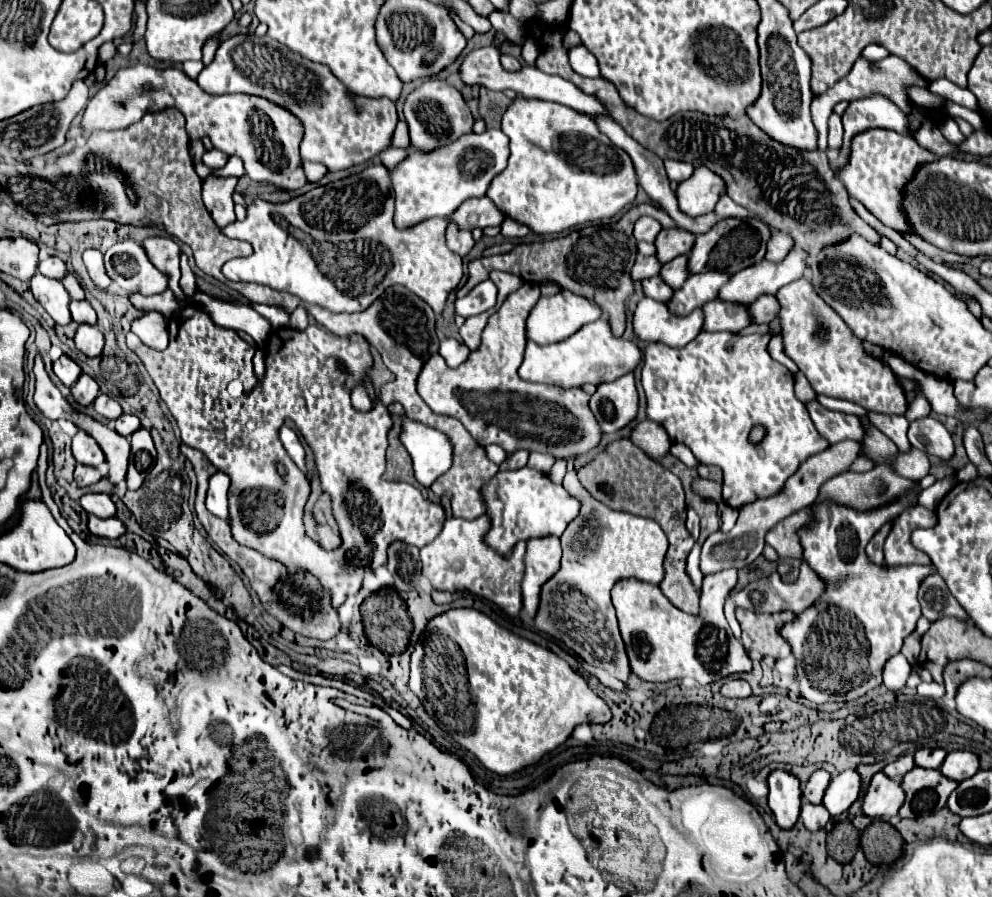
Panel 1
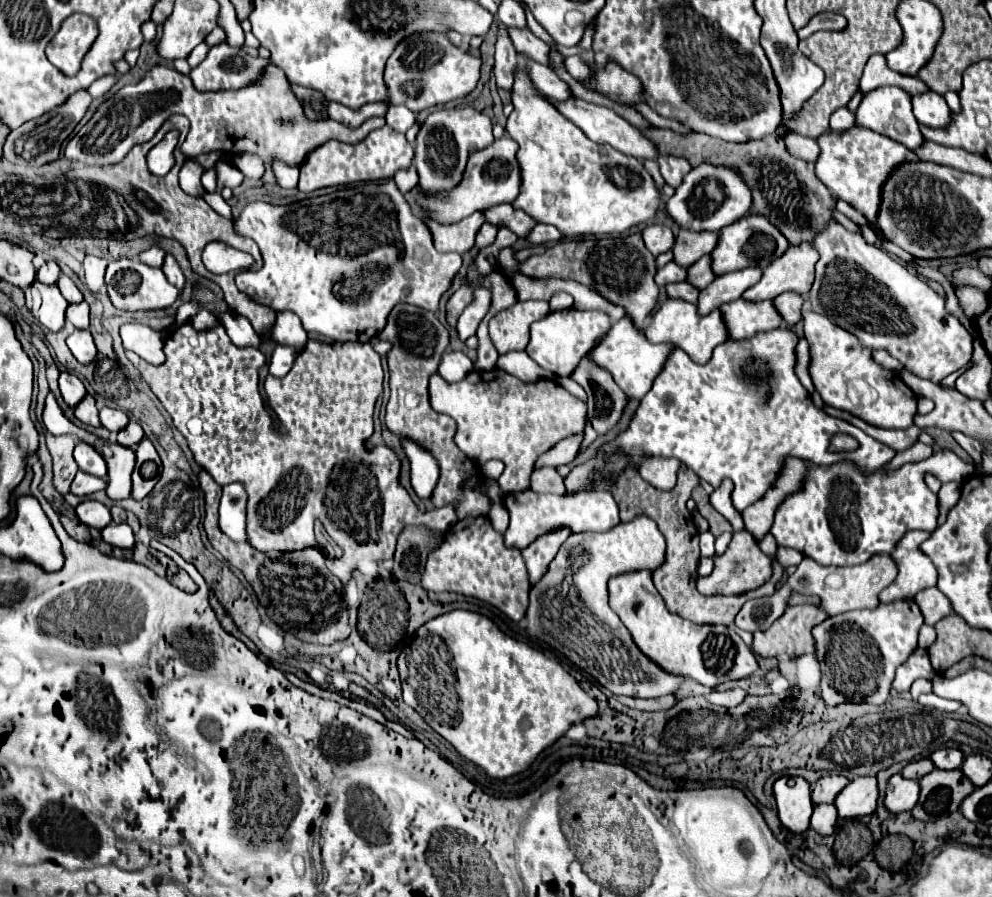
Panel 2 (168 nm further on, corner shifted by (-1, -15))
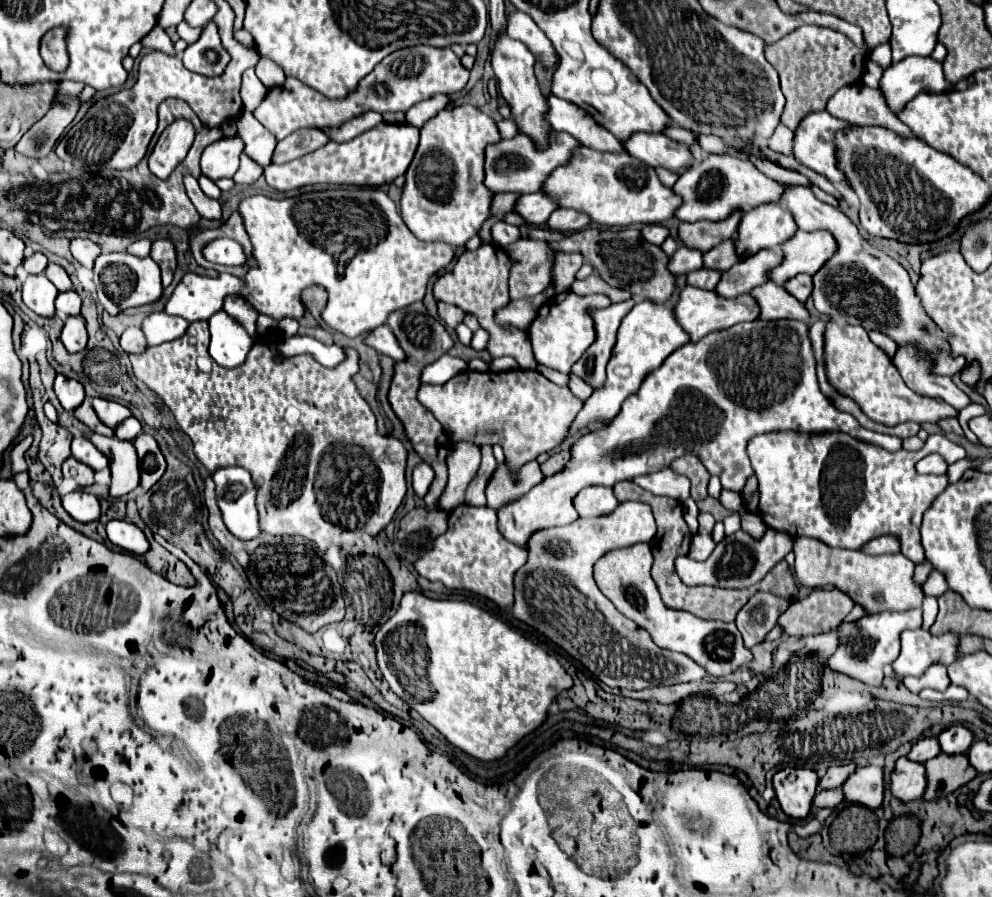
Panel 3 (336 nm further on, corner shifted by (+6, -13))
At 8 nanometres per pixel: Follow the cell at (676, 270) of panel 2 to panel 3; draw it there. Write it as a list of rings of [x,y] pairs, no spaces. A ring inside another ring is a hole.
[[[684,245],[684,247],[680,247],[680,249],[672,255],[668,269],[670,269],[672,273],[686,275],[686,273],[696,271],[696,269],[702,267],[702,261],[704,261],[702,257],[704,257],[704,253],[700,253],[698,249],[692,249],[692,247],[686,247],[686,245]]]

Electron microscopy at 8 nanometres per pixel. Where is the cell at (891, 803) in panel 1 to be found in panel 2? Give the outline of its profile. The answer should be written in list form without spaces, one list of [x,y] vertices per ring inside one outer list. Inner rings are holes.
[[[893,775],[887,783],[883,805],[891,815],[899,815],[903,811],[911,811],[917,799],[919,799],[919,783],[903,779],[901,775]]]

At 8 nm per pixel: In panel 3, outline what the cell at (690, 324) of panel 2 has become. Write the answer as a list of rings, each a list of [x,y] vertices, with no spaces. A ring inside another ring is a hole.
[[[690,285],[680,293],[680,301],[676,303],[674,311],[676,311],[678,323],[684,327],[684,331],[688,331],[692,341],[700,341],[704,335],[712,331],[728,329],[742,321],[754,321],[760,315],[760,307],[756,305],[756,299],[752,295],[740,295],[734,299],[726,299],[726,297],[720,297],[716,291],[696,289]]]

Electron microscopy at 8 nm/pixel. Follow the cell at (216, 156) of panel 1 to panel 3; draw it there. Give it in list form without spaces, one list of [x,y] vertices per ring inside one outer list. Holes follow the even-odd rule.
[[[200,177],[198,179],[200,181],[200,187],[202,187],[202,191],[208,195],[208,197],[212,197],[212,199],[218,199],[220,195],[222,195],[222,191],[218,189],[218,185],[212,181],[212,179],[208,179],[208,177]]]

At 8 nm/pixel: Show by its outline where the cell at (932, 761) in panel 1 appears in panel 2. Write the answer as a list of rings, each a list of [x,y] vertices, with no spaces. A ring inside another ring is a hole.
[[[941,749],[941,751],[935,751],[931,755],[931,761],[935,763],[937,769],[951,771],[951,769],[959,769],[961,767],[963,753],[959,749]]]

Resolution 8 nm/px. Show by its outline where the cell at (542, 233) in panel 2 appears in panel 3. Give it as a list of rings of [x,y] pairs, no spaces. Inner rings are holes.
[[[556,209],[550,219],[548,219],[548,227],[554,229],[554,231],[562,231],[562,233],[572,233],[572,231],[580,231],[584,227],[588,227],[590,223],[590,217],[582,211],[576,211],[576,209]]]

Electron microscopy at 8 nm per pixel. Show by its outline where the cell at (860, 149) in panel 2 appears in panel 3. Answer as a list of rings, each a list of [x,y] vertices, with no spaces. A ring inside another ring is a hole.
[[[828,111],[808,113],[794,131],[792,155],[806,167],[828,177],[834,183],[846,185],[848,181],[836,167],[836,155],[832,139],[838,131],[844,131],[850,123],[832,117]]]

